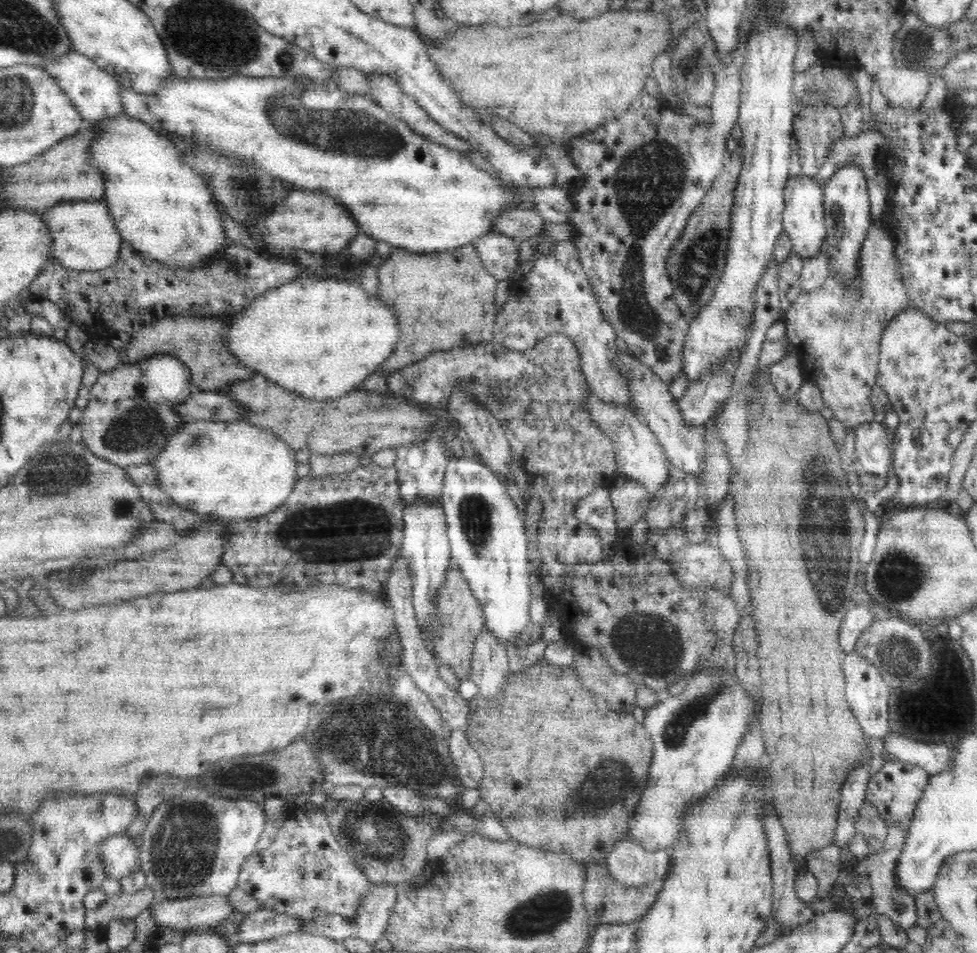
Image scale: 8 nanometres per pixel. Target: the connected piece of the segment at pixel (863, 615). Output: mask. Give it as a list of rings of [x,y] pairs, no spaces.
[[[851,604],[845,611],[839,628],[839,643],[844,653],[855,650],[858,637],[875,621],[875,617],[866,605]]]

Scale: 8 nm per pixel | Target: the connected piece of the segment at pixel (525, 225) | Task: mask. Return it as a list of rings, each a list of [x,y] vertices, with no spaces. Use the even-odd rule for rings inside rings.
[[[518,206],[508,207],[496,217],[491,230],[521,242],[543,234],[544,223],[536,208],[521,210]]]

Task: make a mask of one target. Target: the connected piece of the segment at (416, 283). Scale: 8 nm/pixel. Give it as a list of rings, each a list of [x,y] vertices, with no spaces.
[[[472,243],[455,249],[420,254],[393,248],[387,258],[379,260],[377,269],[378,297],[383,304],[394,310],[399,324],[399,339],[394,352],[382,364],[383,374],[392,374],[432,352],[494,341],[494,320],[498,314],[494,300],[500,281],[485,270]]]

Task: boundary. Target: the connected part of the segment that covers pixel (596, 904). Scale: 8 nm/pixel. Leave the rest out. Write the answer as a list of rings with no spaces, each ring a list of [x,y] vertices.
[[[604,861],[592,862],[586,867],[588,870],[585,870],[583,899],[592,927],[596,927],[598,924],[633,924],[636,920],[640,920],[644,914],[648,914],[650,906],[654,904],[660,888],[662,888],[660,880],[654,880],[652,884],[640,886],[640,888],[624,886],[610,874]]]

